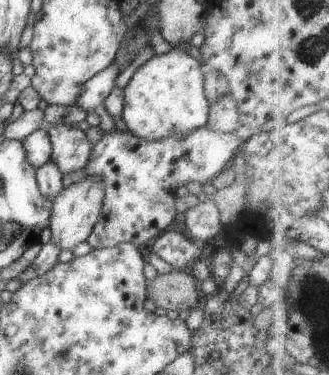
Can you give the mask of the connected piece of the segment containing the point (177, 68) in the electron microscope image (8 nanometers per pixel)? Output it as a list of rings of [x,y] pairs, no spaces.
[[[173,46],[164,54],[153,55],[135,70],[123,88],[121,118],[127,130],[143,140],[163,140],[171,136],[187,136],[206,126],[210,102],[204,91],[205,69],[187,50]]]

